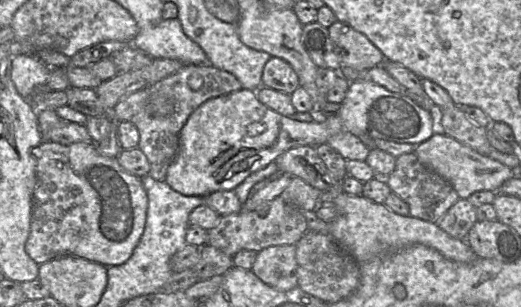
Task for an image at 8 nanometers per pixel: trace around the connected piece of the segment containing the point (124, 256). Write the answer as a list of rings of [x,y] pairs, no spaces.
[[[43,141],[32,149],[32,154],[36,159],[36,185],[32,197],[30,232],[25,243],[26,253],[38,265],[67,255],[106,267],[125,263],[145,228],[148,197],[141,178],[125,171],[116,157],[99,154],[92,141],[69,145]]]

